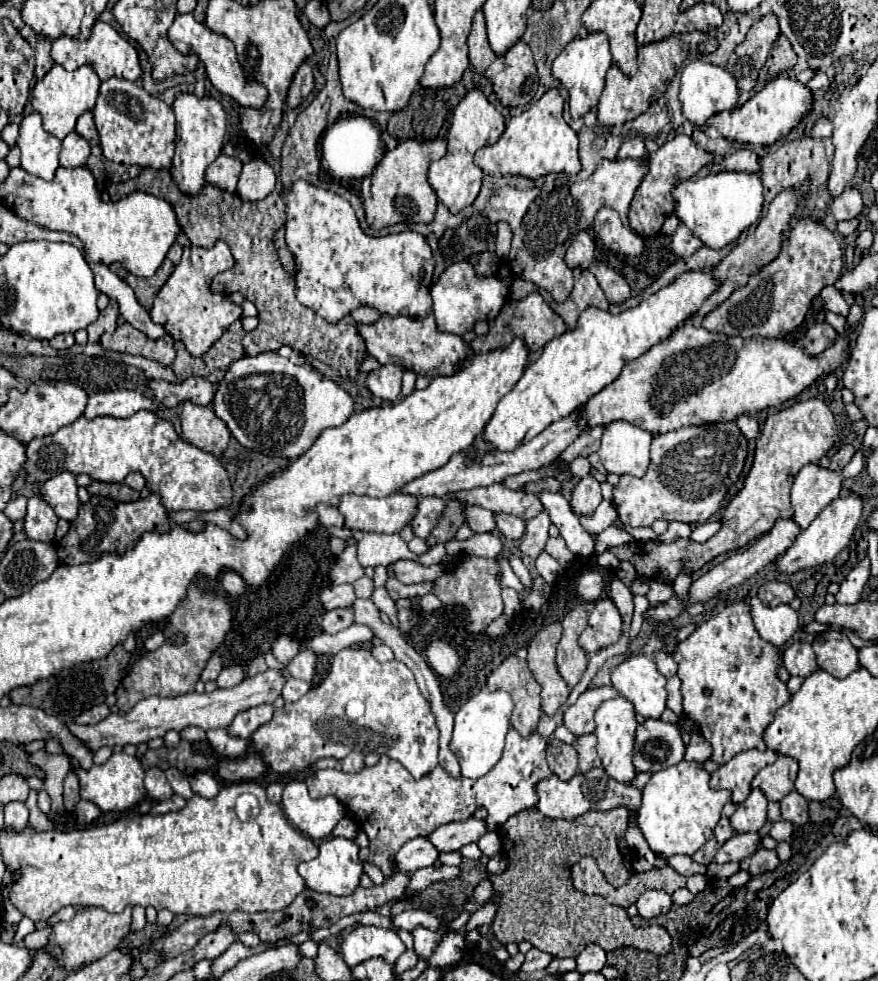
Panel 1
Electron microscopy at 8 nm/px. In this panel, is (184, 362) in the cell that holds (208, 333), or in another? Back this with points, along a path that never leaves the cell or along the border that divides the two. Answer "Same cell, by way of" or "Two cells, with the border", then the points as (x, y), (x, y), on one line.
Two cells, with the border (178, 340), (185, 344), (191, 355), (201, 357), (201, 355), (207, 353), (213, 346), (213, 343), (217, 342), (217, 339), (221, 338), (227, 327)

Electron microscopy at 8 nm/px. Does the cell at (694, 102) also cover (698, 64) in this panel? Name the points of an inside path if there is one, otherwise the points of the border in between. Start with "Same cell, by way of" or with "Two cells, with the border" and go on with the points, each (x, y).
Same cell, by way of (694, 83)

